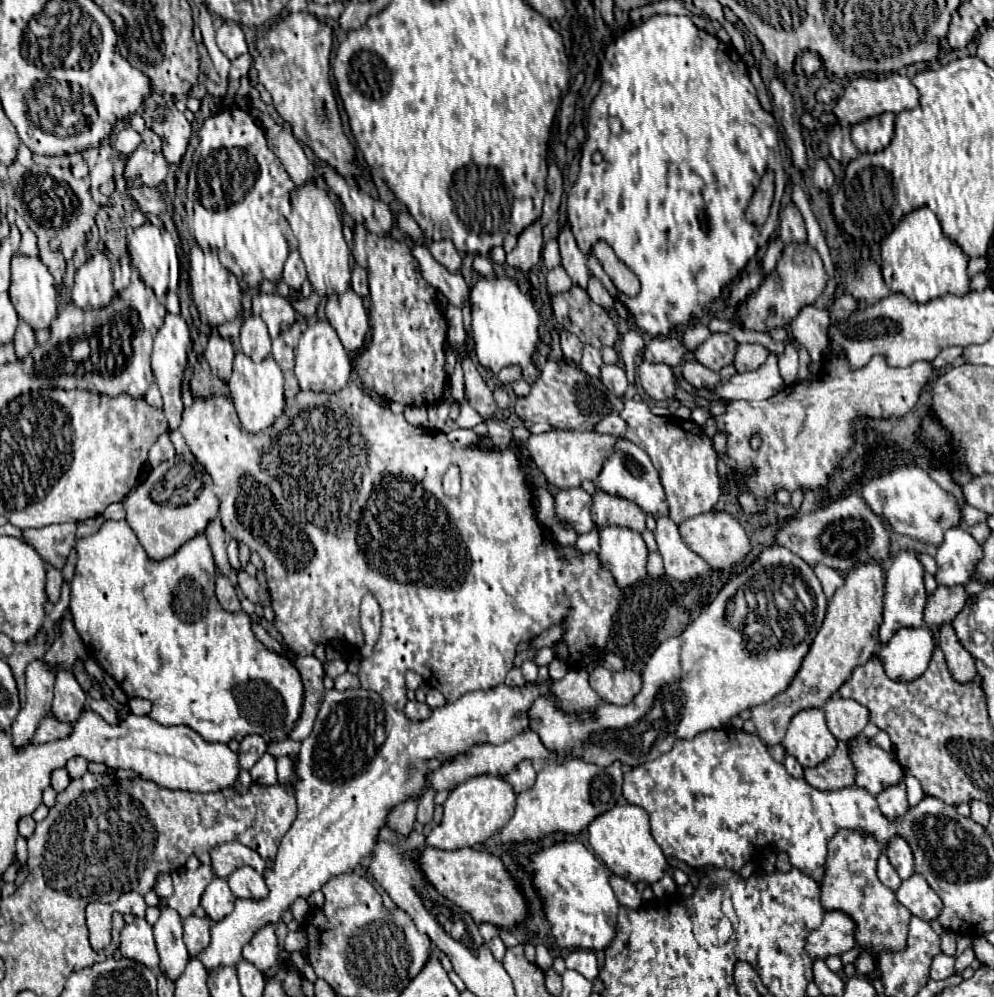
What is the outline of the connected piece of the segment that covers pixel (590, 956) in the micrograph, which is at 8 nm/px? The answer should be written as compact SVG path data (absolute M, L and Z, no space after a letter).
M584 949L570 951L564 957L564 961L566 961L568 969L574 969L574 971L582 973L590 981L594 981L598 977L598 963L596 963L596 955L592 951L584 951Z

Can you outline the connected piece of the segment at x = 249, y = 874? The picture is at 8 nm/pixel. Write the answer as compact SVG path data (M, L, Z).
M238 867L230 873L228 885L232 893L240 899L262 899L268 895L268 887L260 873L256 873L252 867Z

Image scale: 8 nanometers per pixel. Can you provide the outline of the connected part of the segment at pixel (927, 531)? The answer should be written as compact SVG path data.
M902 467L888 475L876 477L872 481L866 481L860 487L860 495L866 499L866 503L882 515L890 527L902 535L910 535L922 543L928 545L940 545L944 539L944 533L952 527L960 525L962 513L958 507L958 501L952 493L944 491L936 481L930 479L930 475L920 467Z

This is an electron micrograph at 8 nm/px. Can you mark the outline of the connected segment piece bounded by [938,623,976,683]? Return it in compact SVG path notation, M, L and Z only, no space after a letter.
M948 623L940 625L938 647L942 649L942 653L946 657L946 665L950 667L954 681L970 683L976 679L976 663L974 663L972 655L960 645L956 633L952 631L952 625L948 625Z

